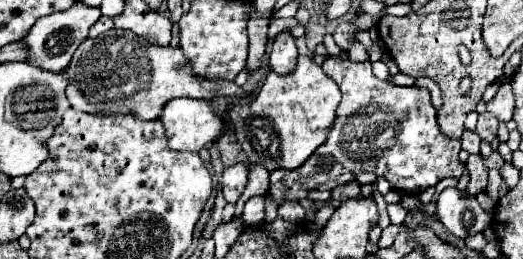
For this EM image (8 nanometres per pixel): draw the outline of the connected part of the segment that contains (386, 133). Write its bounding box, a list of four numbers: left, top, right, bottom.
[270,57,466,203]

